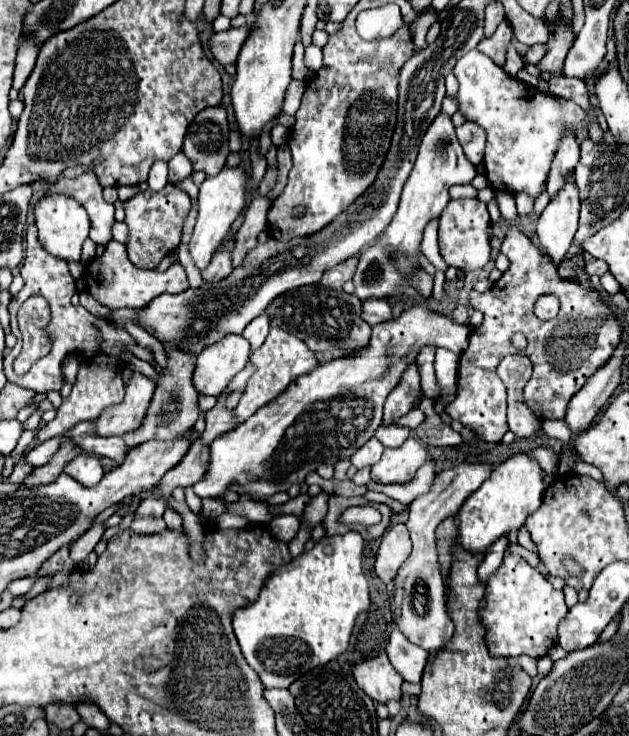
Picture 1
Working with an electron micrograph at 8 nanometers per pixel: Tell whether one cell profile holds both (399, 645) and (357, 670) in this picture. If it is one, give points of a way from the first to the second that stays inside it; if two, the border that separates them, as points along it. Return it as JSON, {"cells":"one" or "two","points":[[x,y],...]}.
{"cells":"two","points":[[385,652],[388,654],[388,659],[392,662],[394,669],[404,678],[404,682]]}

